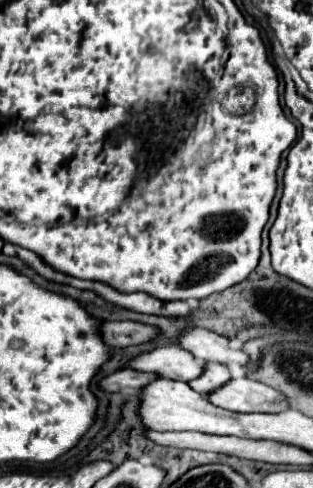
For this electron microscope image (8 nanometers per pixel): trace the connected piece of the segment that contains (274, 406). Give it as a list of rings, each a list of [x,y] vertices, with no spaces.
[[[248,377],[228,381],[208,395],[208,401],[238,413],[280,413],[290,407],[284,393]]]

